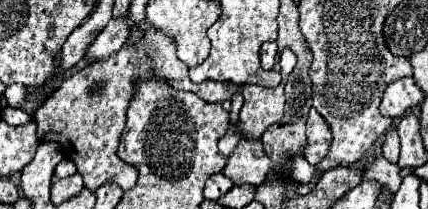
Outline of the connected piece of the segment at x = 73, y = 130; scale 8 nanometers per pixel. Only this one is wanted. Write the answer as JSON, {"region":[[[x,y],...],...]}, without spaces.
{"region":[[[146,21],[146,45],[140,45],[140,49],[122,47],[114,57],[108,57],[106,61],[88,65],[82,71],[74,73],[38,107],[34,115],[40,141],[58,143],[64,157],[76,163],[78,173],[84,177],[84,187],[92,193],[96,193],[104,183],[116,183],[122,187],[122,191],[130,191],[138,181],[138,169],[122,161],[116,155],[116,149],[120,145],[120,135],[126,123],[126,109],[132,97],[132,87],[138,77],[150,71],[166,77],[174,89],[194,91],[198,97],[210,103],[232,99],[232,95],[242,89],[242,85],[220,81],[192,83],[188,77],[188,67],[176,59],[176,49],[170,37],[158,33]]]}

